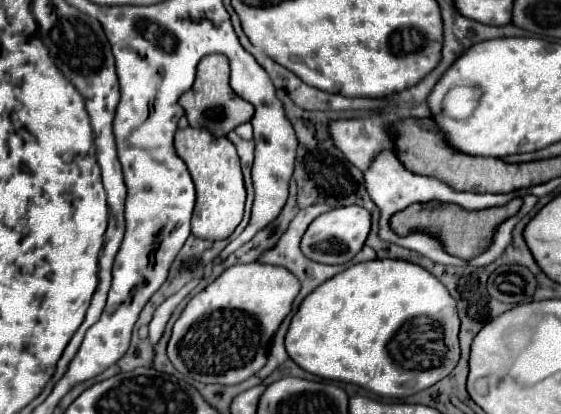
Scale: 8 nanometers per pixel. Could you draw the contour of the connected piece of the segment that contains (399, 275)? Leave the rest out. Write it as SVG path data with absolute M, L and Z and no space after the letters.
M371 260L343 270L315 288L293 316L285 346L303 370L319 378L357 384L383 398L407 398L453 372L461 358L459 328L457 304L431 272L403 260Z

